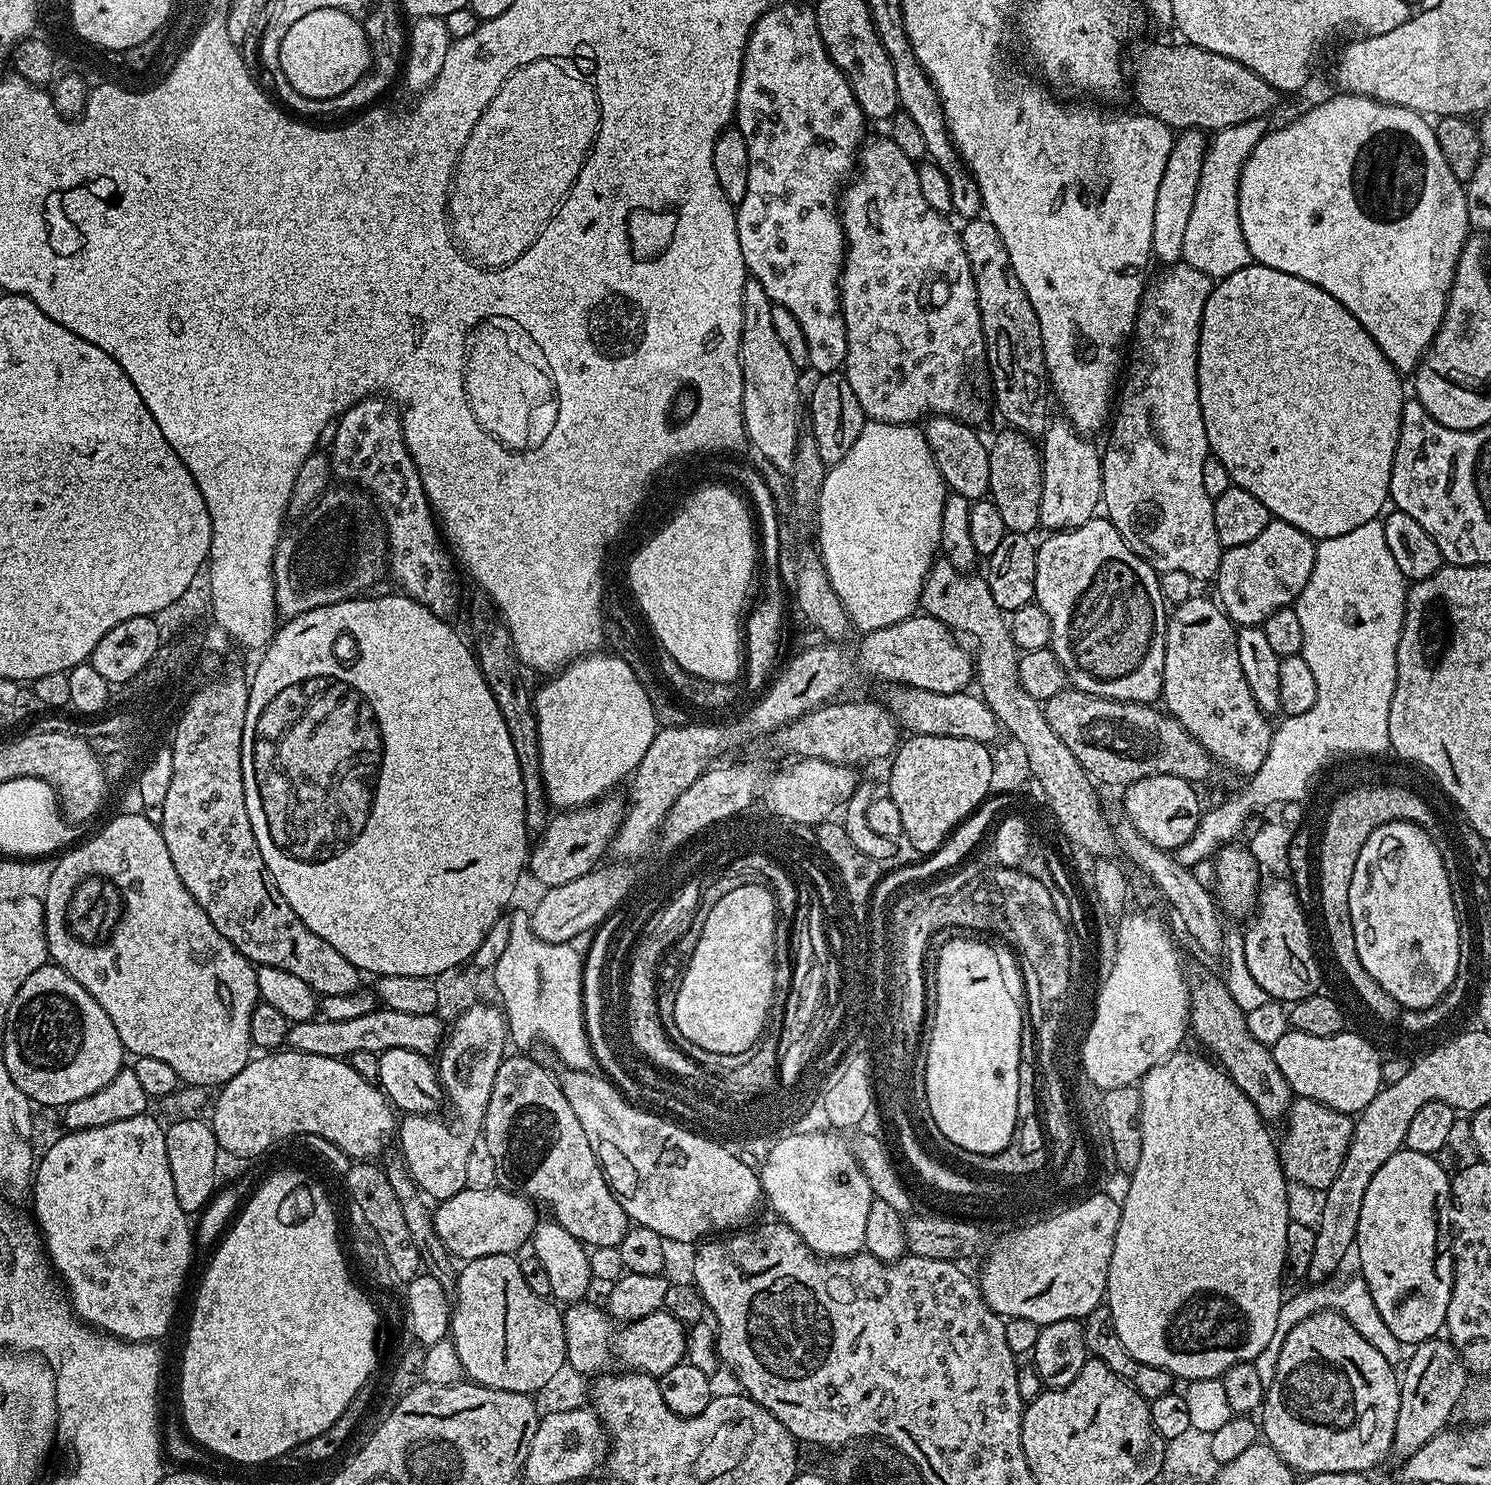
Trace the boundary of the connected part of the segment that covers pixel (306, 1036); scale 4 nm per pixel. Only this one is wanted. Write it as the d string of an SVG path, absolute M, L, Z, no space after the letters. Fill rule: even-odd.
M377 1006L370 1014L346 1018L342 1022L313 1018L292 1024L286 1044L293 1052L322 1054L326 1058L350 1058L354 1050L370 1050L377 1054L386 1050L414 1050L432 1058L439 1053L446 1036L446 1024L444 1028L438 1017L436 1014L405 1014L402 1010Z

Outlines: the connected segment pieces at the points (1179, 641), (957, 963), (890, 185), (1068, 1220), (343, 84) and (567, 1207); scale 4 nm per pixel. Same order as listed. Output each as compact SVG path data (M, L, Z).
M1192 596L1189 600L1184 600L1175 609L1171 609L1168 618L1168 629L1166 630L1166 662L1164 663L1164 691L1162 693L1162 704L1169 716L1173 716L1192 737L1197 740L1205 750L1212 755L1213 761L1217 765L1225 764L1228 768L1233 768L1236 772L1251 774L1266 762L1268 751L1270 750L1270 738L1272 737L1273 725L1268 724L1269 717L1254 702L1254 694L1250 694L1250 686L1246 686L1246 678L1242 674L1242 666L1238 663L1238 642L1236 641L1237 625L1228 619L1228 613L1220 607L1215 599L1203 600L1200 596Z
M972 939L976 940L948 940L936 956L933 1037L925 1058L925 1092L934 1120L953 1149L997 1156L1016 1135L1020 1039L1026 1030L1026 1016L1018 996L1016 1001L1004 981L999 954L983 944L983 939Z
M889 138L883 140L869 139L858 153L858 163L854 175L843 185L842 195L838 200L840 221L844 227L844 269L840 271L840 309L846 326L846 358L842 369L844 377L850 382L858 402L862 405L868 420L881 420L887 424L916 424L929 414L933 416L951 416L961 424L980 426L988 416L990 404L984 401L984 392L980 389L980 372L976 364L983 365L986 360L984 351L984 331L982 318L978 310L978 294L972 277L972 267L966 258L966 250L960 241L960 233L948 221L943 212L934 210L934 206L922 198L922 189L918 187L917 165Z
M1104 1194L1101 1198L1091 1200L1083 1207L1068 1212L1067 1215L1059 1216L1059 1219L1051 1220L1049 1224L1021 1231L1006 1238L1002 1245L995 1245L983 1257L984 1269L981 1270L980 1276L978 1275L984 1301L1002 1317L1026 1318L1041 1326L1050 1322L1080 1320L1101 1307L1108 1291L1110 1254L1114 1254L1120 1205L1121 1201L1117 1197L1115 1200L1110 1194Z
M310 10L310 14L302 14L290 30L286 30L286 38L280 43L280 65L282 74L286 74L286 82L298 90L307 100L333 100L348 92L358 78L362 78L372 62L372 48L368 45L368 33L365 25L349 12L338 10Z
M514 1054L507 1055L499 1064L482 1130L483 1143L486 1142L498 1170L499 1185L548 1206L553 1219L587 1247L619 1247L630 1227L628 1215L613 1194L583 1133L581 1122L570 1110L566 1096L560 1090L559 1081L528 1054Z

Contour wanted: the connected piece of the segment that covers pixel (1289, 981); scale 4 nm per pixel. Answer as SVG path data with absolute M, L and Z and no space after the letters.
M1268 878L1263 881L1256 897L1256 906L1247 921L1248 929L1243 929L1246 966L1250 974L1258 981L1258 986L1266 990L1268 997L1281 1002L1295 1002L1310 998L1321 991L1320 964L1316 961L1316 952L1312 949L1312 932L1308 929L1308 920L1304 917L1305 905L1296 896L1296 889L1288 878Z

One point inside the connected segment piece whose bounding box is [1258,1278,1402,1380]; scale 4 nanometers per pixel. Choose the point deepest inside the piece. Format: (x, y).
(1352, 1299)

